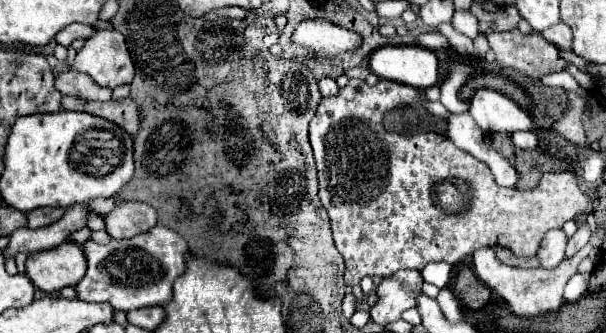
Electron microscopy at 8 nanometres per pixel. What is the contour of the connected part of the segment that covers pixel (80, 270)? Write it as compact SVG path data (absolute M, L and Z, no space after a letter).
M63 242L53 250L29 254L25 274L37 290L57 292L65 286L75 286L87 270L87 260L79 244Z

